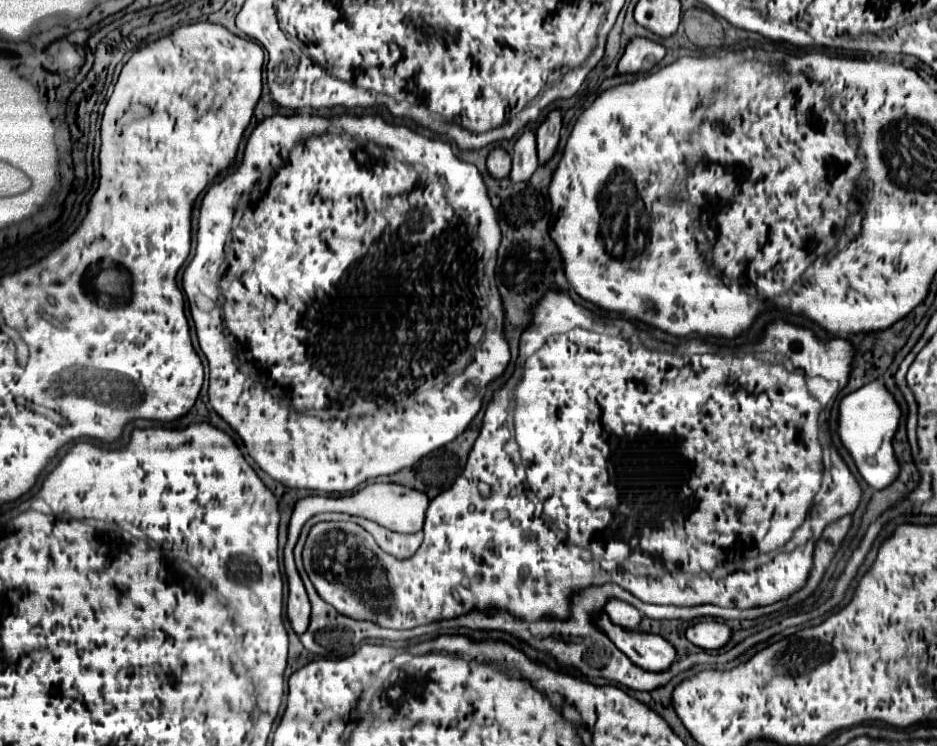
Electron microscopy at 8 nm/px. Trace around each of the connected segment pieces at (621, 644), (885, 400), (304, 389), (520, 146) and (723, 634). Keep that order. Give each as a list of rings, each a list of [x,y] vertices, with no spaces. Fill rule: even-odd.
[[[606,613],[598,617],[598,627],[616,643],[616,647],[644,671],[666,671],[676,663],[676,649],[660,635],[650,635],[642,631],[628,631],[614,625]]]
[[[878,379],[860,387],[854,393],[846,395],[840,403],[838,435],[844,443],[844,447],[854,457],[856,467],[860,469],[860,475],[864,477],[864,481],[870,487],[874,487],[876,491],[886,489],[900,475],[900,463],[896,459],[894,447],[892,447],[892,439],[898,431],[900,415],[902,415],[902,411],[900,411],[900,405],[896,403],[894,395]]]
[[[274,115],[274,117],[266,117],[250,135],[248,143],[246,143],[246,151],[244,151],[244,161],[226,177],[222,177],[218,183],[214,183],[208,193],[202,199],[202,209],[200,209],[200,227],[198,227],[198,247],[196,247],[196,255],[192,259],[192,263],[186,267],[184,271],[184,293],[188,297],[190,303],[190,313],[196,325],[196,335],[198,335],[198,343],[200,349],[204,351],[208,365],[210,365],[210,387],[208,387],[208,395],[210,395],[210,405],[214,407],[214,411],[230,423],[230,427],[242,437],[250,457],[260,465],[260,469],[264,469],[272,479],[280,481],[286,487],[296,487],[296,489],[312,489],[312,491],[326,491],[326,493],[346,493],[346,491],[354,491],[360,483],[368,481],[368,479],[376,479],[382,475],[392,475],[404,467],[410,467],[414,463],[418,463],[424,455],[428,455],[434,449],[444,447],[446,443],[454,441],[466,427],[468,423],[474,419],[474,415],[480,411],[482,405],[482,395],[486,391],[486,385],[500,377],[510,361],[510,349],[508,343],[502,335],[502,319],[488,329],[490,323],[490,311],[488,311],[488,303],[490,303],[490,295],[496,293],[496,283],[494,283],[494,263],[496,263],[496,251],[500,245],[500,227],[498,227],[498,219],[494,213],[494,207],[490,203],[490,197],[486,193],[484,181],[478,173],[478,169],[470,163],[462,163],[458,161],[452,151],[448,141],[432,141],[422,137],[420,133],[410,131],[408,127],[392,127],[388,125],[382,117],[378,115],[342,115],[336,119],[322,119],[322,117],[314,117],[314,115],[296,115],[296,117],[284,117],[284,115]]]
[[[524,131],[524,135],[522,135],[522,137],[516,141],[516,145],[514,145],[510,179],[512,179],[512,183],[528,181],[536,169],[538,169],[536,137],[534,137],[532,131]]]
[[[702,621],[698,625],[692,625],[686,631],[686,637],[690,643],[704,651],[718,651],[728,645],[732,631],[728,625],[718,623],[718,621]]]

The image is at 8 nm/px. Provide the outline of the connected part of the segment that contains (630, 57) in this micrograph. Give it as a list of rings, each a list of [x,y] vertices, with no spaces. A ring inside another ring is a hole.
[[[636,37],[628,43],[624,55],[618,61],[618,73],[646,73],[650,71],[662,57],[666,55],[666,49],[650,39]]]

